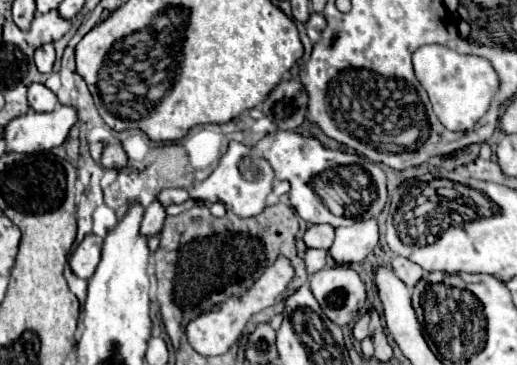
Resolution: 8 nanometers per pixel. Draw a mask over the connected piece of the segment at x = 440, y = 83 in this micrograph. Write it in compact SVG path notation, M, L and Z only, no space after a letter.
M444 45L420 47L414 53L412 63L414 63L418 81L428 91L434 113L438 115L440 123L450 131L472 129L486 115L492 97L500 89L498 73L494 71L494 67L488 59L476 57L476 55L462 55Z

